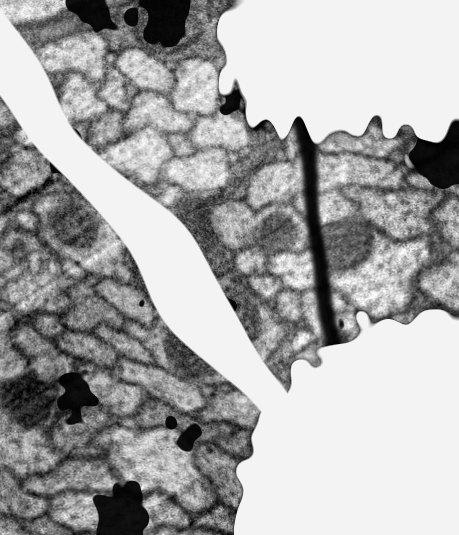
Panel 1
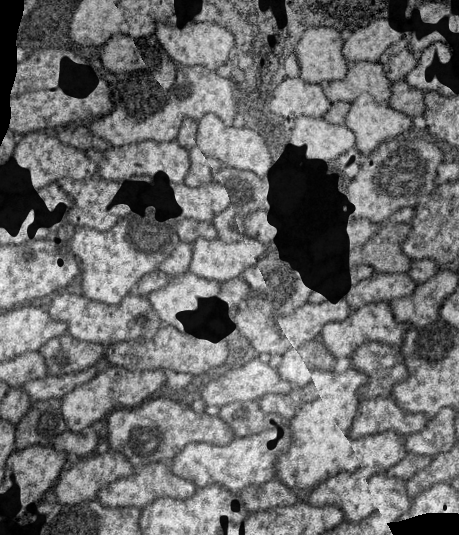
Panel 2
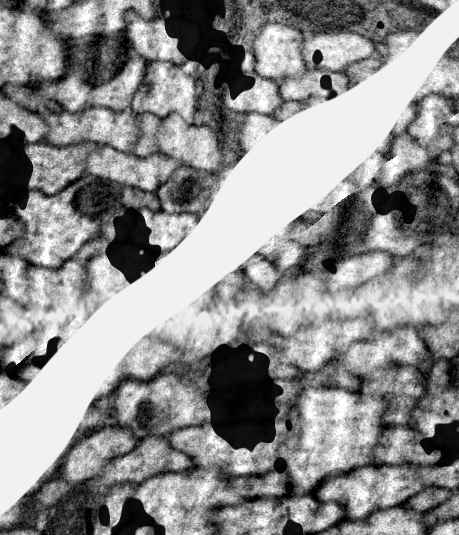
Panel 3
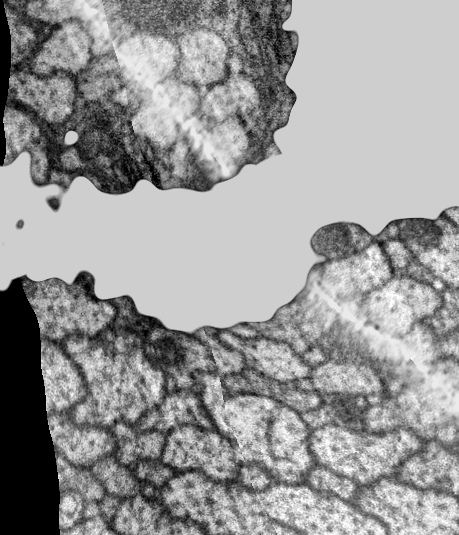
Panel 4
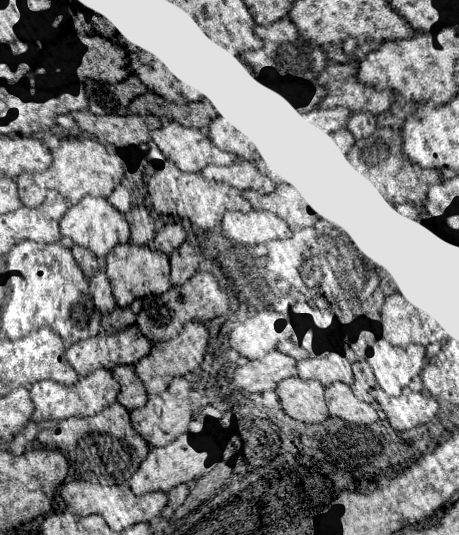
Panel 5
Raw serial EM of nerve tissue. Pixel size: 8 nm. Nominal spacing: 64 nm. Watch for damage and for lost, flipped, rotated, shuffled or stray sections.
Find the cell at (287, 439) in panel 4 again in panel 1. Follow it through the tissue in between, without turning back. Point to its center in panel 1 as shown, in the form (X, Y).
(156, 460)

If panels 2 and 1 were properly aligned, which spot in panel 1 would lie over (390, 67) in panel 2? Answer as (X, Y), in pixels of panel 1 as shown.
(127, 98)

